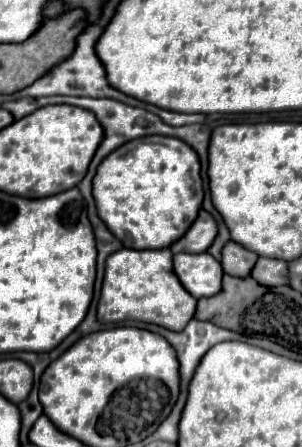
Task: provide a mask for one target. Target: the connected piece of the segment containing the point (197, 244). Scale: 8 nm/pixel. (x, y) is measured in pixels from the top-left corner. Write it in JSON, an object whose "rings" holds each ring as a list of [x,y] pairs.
{"rings":[[[200,209],[198,213],[198,219],[190,225],[190,229],[184,233],[184,237],[180,237],[178,241],[172,243],[170,251],[176,255],[176,253],[204,253],[214,237],[218,233],[218,227],[216,227],[216,221],[212,219],[212,215],[204,209]]]}

